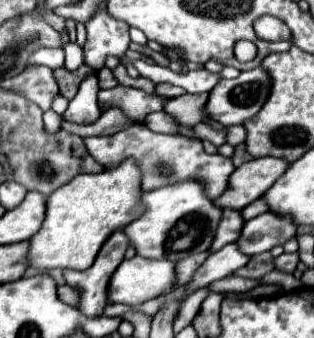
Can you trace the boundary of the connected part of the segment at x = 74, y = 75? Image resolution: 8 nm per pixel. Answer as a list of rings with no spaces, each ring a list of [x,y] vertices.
[[[80,66],[80,68],[70,70],[70,72],[68,72],[66,68],[56,68],[56,70],[54,70],[54,76],[56,76],[56,82],[58,82],[58,86],[60,86],[60,94],[62,94],[64,98],[72,100],[72,98],[76,96],[76,92],[78,92],[80,80],[82,80],[88,72],[92,72],[92,68],[88,68],[88,66]]]

